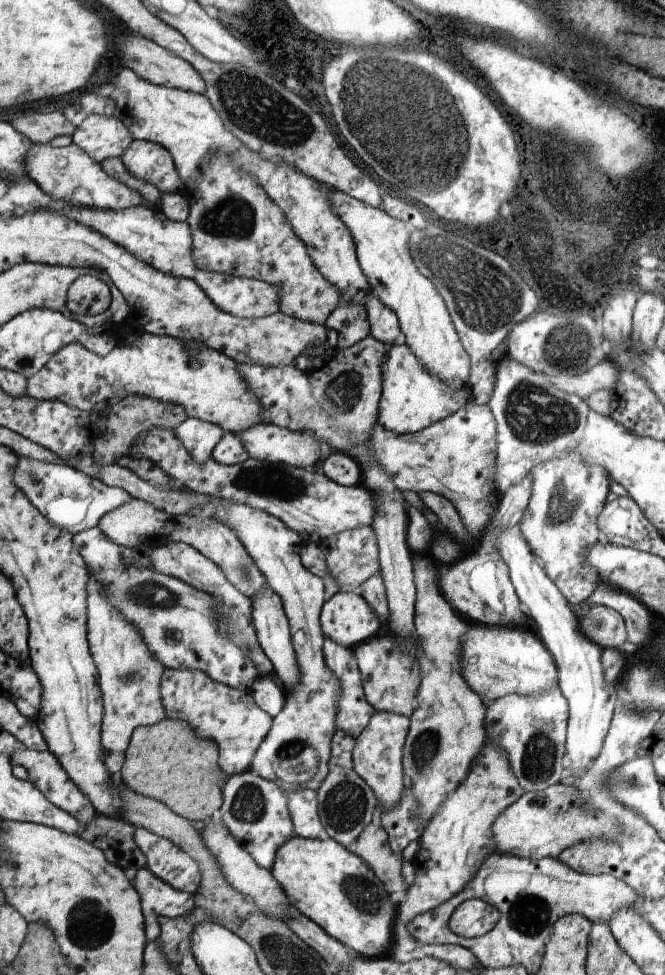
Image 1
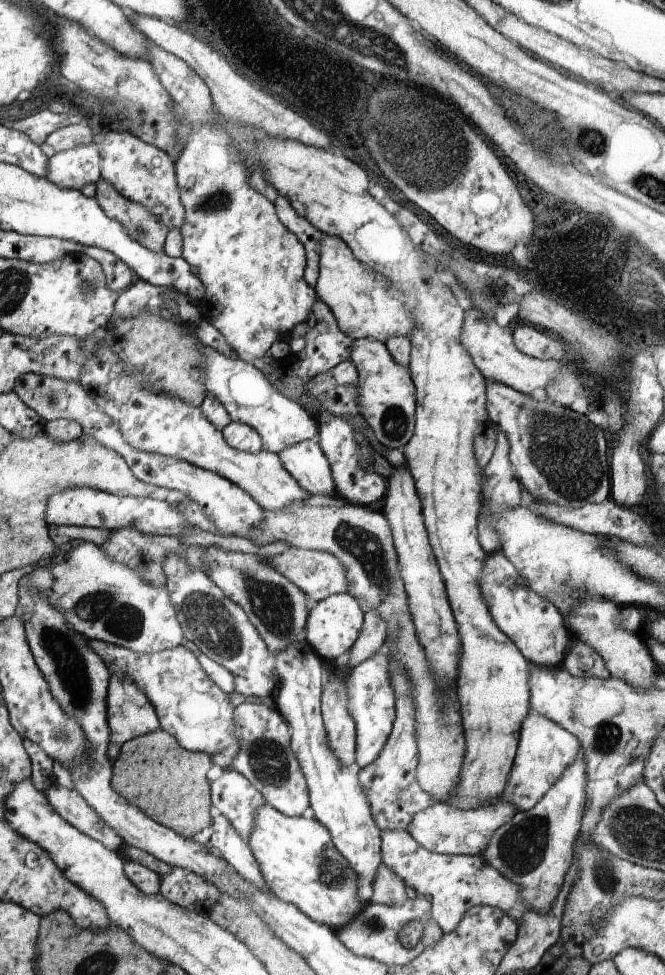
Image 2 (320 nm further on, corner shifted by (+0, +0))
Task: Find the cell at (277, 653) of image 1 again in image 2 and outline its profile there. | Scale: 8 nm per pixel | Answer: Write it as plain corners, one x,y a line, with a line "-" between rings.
302,641
289,645
274,655
278,691
273,706
291,727
291,750
296,754
302,775
307,781
313,818
329,831
335,850
346,858
347,864
358,878
358,885
373,886
381,864
381,831
371,818
370,803
359,786
356,768
343,767
327,746
326,731
322,716
319,716
321,664
311,649

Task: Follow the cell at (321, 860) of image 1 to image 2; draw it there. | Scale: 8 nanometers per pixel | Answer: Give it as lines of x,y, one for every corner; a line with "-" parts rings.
263,803
256,808
254,825
249,833
247,844
269,892
283,902
296,906
315,922
323,923
337,932
361,910
361,900
355,894
354,871
347,864
346,858
335,850
326,827
314,818
307,819
301,815
290,817
275,810
275,807

